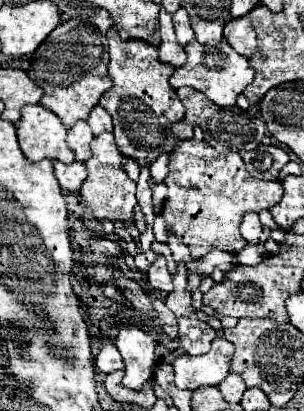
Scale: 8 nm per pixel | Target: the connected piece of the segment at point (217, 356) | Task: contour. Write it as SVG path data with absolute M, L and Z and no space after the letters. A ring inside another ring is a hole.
M216 336L212 340L212 350L204 356L182 354L174 362L174 384L180 390L196 390L200 386L218 386L230 372L230 360L234 346Z

